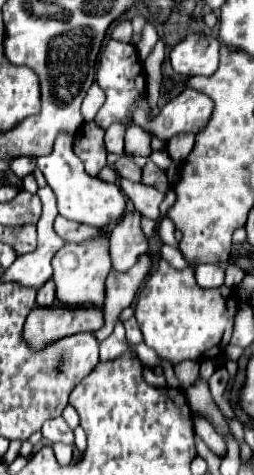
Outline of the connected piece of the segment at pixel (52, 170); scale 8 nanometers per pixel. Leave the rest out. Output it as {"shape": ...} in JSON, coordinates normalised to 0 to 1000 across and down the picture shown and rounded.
{"shape":[[[240,280],[224,288],[224,297],[217,297],[209,322],[146,335],[146,352],[177,368],[193,394],[217,402],[232,453],[248,453],[256,461],[406,482],[437,465],[453,465],[453,461],[469,461],[484,453],[492,415],[484,415],[476,394],[461,394],[461,385],[421,385],[421,381],[406,381],[390,373],[350,368],[319,352],[319,335],[287,322],[287,284]]]}

